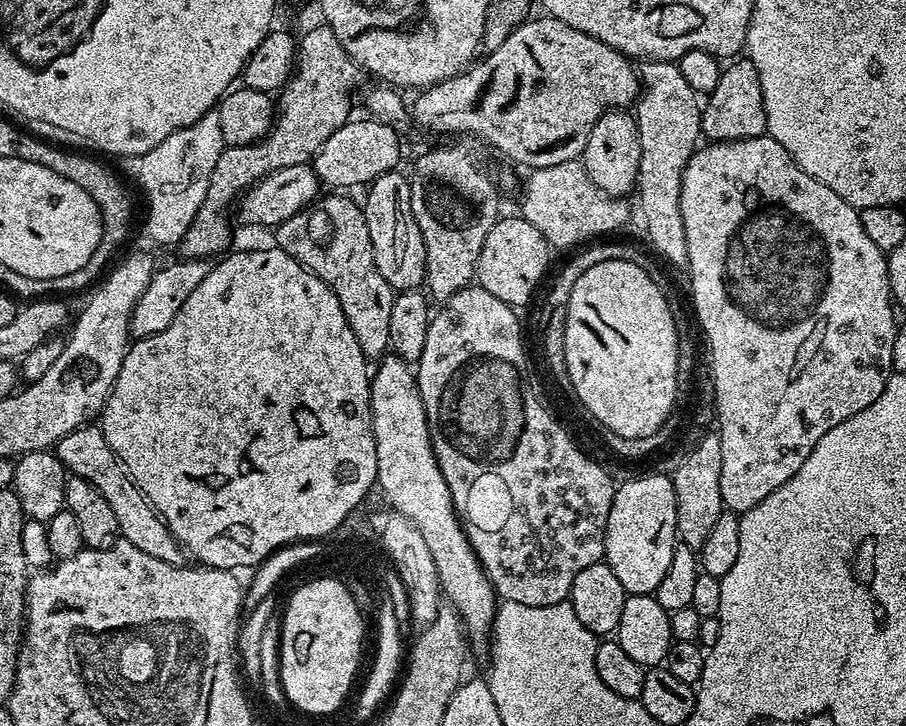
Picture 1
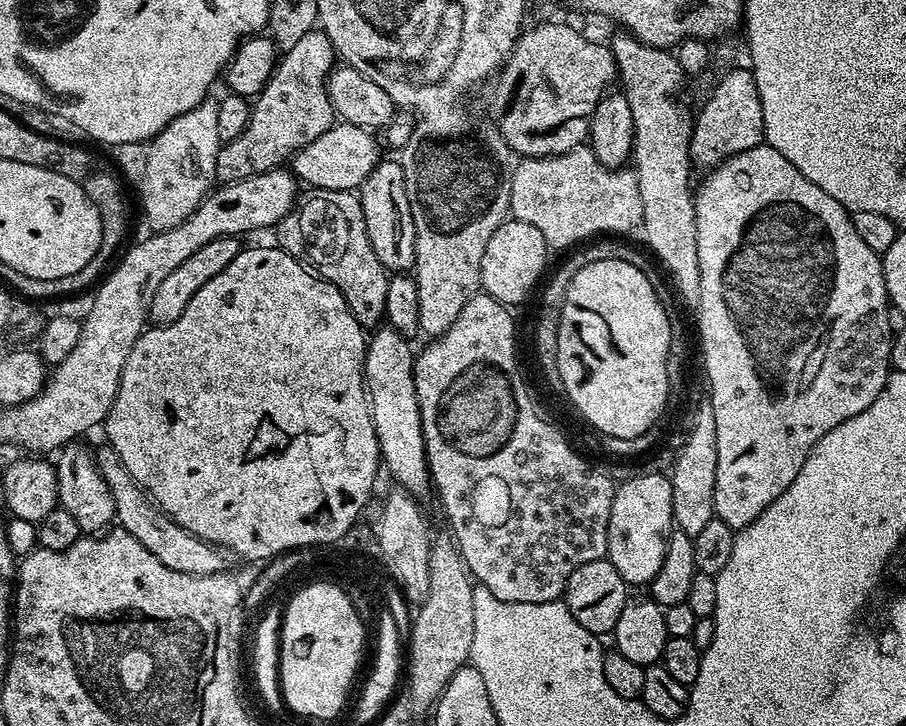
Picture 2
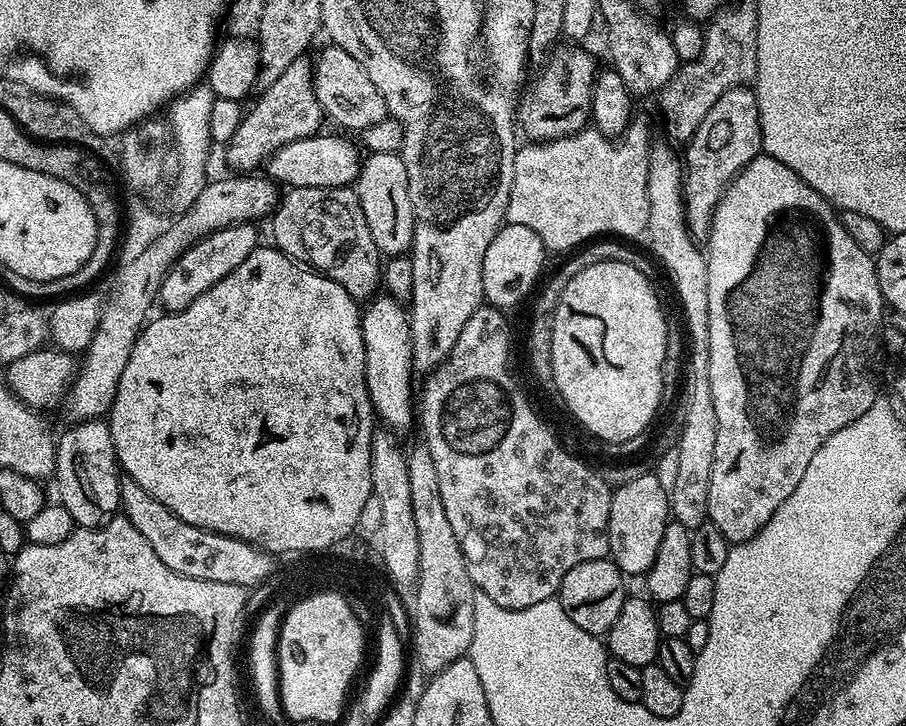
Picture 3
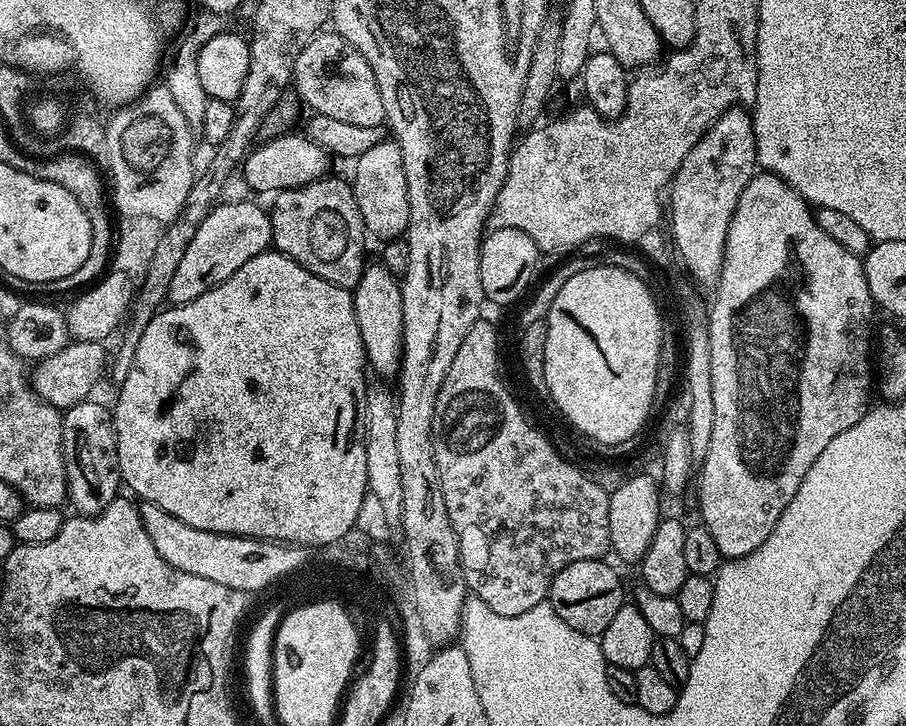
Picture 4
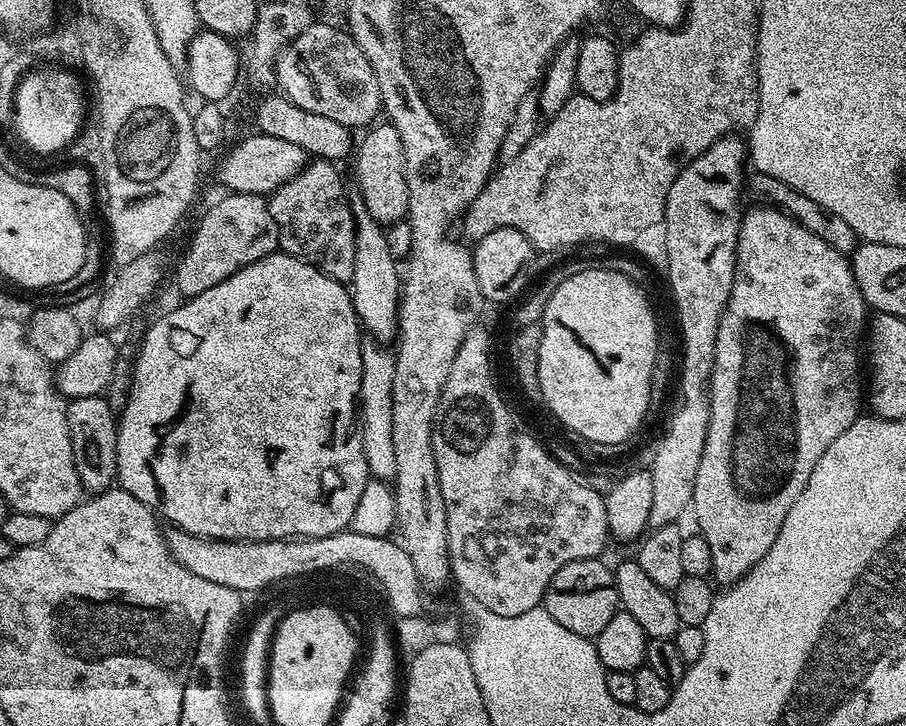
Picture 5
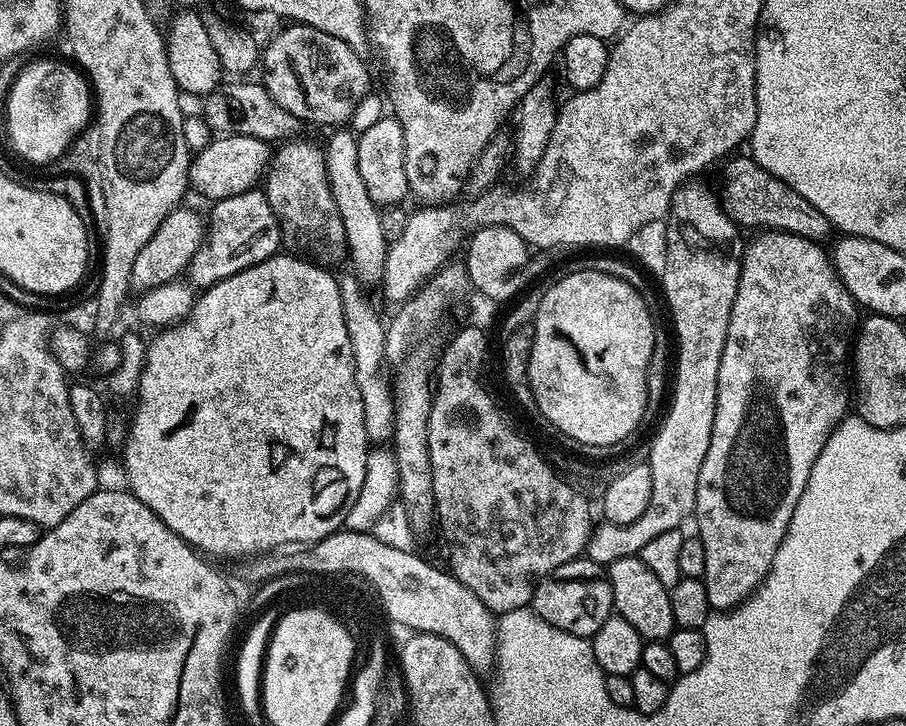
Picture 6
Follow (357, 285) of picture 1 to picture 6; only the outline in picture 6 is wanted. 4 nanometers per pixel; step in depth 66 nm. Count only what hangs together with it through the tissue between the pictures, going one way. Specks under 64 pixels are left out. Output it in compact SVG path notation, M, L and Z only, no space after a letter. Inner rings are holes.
M293 138L281 143L275 149L275 159L271 161L266 173L268 201L280 222L283 243L287 247L289 244L292 247L289 249L303 254L307 259L321 266L333 266L332 264L342 263L348 256L346 226L342 226L342 214L338 214L338 202L334 202L334 194L330 190L330 178L328 177L324 149L319 143L317 145L311 144L310 141L304 139Z

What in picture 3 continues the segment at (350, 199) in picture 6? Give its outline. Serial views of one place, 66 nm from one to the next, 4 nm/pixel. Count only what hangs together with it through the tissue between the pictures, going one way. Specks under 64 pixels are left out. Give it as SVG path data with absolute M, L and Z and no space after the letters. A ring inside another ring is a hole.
M377 294L363 305L360 318L362 342L366 350L366 386L368 397L381 425L401 434L414 420L414 392L412 396L412 335L405 307L394 297Z

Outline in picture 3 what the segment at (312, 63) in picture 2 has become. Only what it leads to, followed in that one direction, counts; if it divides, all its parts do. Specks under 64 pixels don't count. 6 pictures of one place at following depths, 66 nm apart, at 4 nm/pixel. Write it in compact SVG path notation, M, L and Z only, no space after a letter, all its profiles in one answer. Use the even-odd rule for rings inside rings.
M302 55L286 67L271 86L259 93L260 98L252 109L245 111L240 118L238 130L234 130L232 143L227 145L229 169L240 174L248 174L263 165L282 146L298 142L298 138L317 135L321 131L320 123L326 117L316 97L312 81L313 61Z

